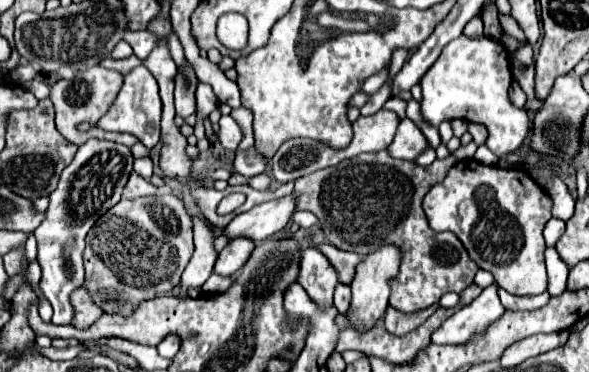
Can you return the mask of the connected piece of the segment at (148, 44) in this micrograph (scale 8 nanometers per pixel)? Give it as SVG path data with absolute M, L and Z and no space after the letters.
M126 30L124 40L134 48L134 54L136 54L138 58L142 58L142 60L144 60L144 58L154 50L154 46L158 46L158 42L160 42L160 38L158 38L154 32L150 32L150 30L138 30L138 32Z

